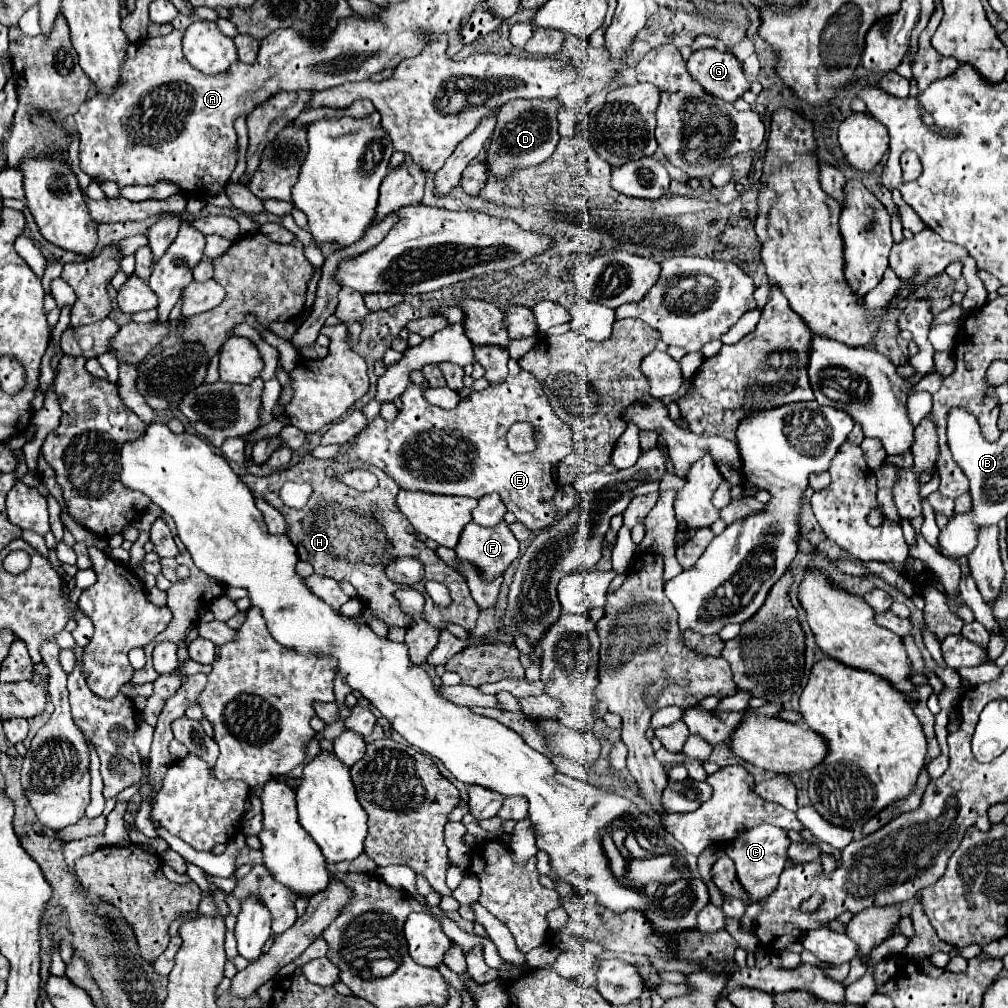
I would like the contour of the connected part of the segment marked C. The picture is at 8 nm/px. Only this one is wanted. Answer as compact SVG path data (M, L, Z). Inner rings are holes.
M760 825L760 827L752 827L752 831L744 831L744 833L736 835L736 839L726 847L726 855L736 865L738 881L748 891L752 901L760 901L776 889L778 877L788 863L786 851L788 851L790 843L792 843L790 837L786 835L786 831L780 831L780 827Z

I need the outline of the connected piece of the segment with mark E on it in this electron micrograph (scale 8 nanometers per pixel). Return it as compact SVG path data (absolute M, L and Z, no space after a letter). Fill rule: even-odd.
M510 359L510 373L504 383L480 393L470 393L450 411L428 403L422 397L422 387L410 383L396 419L388 423L380 415L374 417L374 421L352 441L348 451L338 453L334 461L374 465L402 489L410 491L464 495L474 499L498 493L506 509L512 511L520 523L538 531L546 529L556 519L552 497L558 485L552 477L552 467L568 453L572 453L572 427L552 411L540 381L532 373L520 369L518 361ZM516 421L528 421L542 433L536 451L512 453L508 449L504 435Z

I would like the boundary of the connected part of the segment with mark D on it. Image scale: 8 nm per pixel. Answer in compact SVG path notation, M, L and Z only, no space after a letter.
M521 98L509 101L504 107L500 107L494 137L490 141L490 149L486 155L488 171L492 175L506 177L520 167L530 167L530 165L538 165L546 161L554 153L560 141L558 119L556 119L558 107L560 103L556 99L542 101L542 99Z

